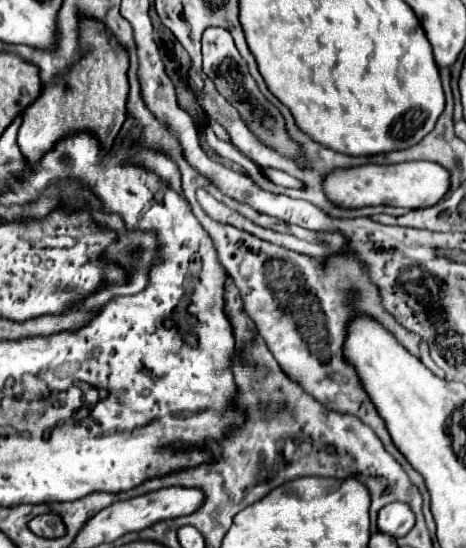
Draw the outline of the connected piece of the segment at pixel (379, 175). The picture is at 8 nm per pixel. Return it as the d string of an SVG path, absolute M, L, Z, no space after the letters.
M403 162L403 164L367 164L353 166L351 170L331 170L323 180L323 192L337 206L363 208L363 206L407 206L427 208L437 204L449 190L449 172L435 162Z

